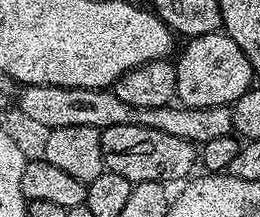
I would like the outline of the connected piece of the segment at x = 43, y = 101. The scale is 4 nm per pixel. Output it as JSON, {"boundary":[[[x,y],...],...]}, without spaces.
{"boundary":[[[34,85],[24,87],[19,92],[19,107],[26,118],[41,123],[44,129],[66,125],[90,125],[103,129],[110,125],[137,123],[146,129],[158,129],[158,133],[170,133],[170,137],[182,137],[182,141],[190,141],[194,145],[203,145],[206,141],[215,141],[217,137],[233,134],[231,106],[207,107],[206,109],[179,105],[131,107],[124,101],[118,101],[118,97],[110,89],[95,91],[94,89],[70,89],[54,85]]]}

